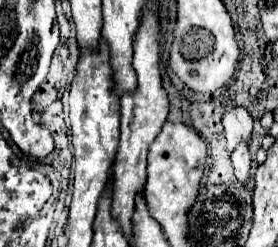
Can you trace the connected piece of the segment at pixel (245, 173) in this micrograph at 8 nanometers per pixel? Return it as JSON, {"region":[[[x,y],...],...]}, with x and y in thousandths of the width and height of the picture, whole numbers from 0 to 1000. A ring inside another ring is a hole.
{"region":[[[867,575],[867,591],[853,591],[853,607],[831,615],[831,656],[845,680],[845,713],[888,753],[896,745],[896,672],[903,672],[896,575]]]}

